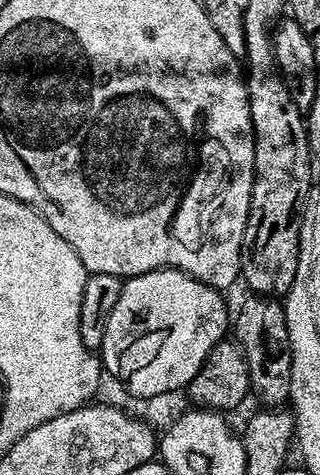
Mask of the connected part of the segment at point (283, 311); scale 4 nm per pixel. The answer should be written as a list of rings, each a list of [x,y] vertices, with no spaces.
[[[270,295],[246,296],[248,299],[233,315],[233,339],[238,343],[249,369],[251,395],[259,398],[264,408],[279,409],[290,400],[293,377],[293,353],[287,328],[287,309],[278,298]]]

